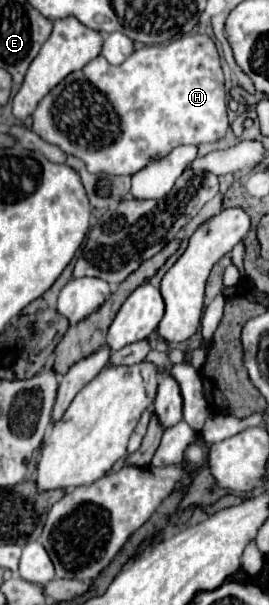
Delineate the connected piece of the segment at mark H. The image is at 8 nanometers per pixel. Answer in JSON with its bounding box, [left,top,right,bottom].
[32,34,226,174]

